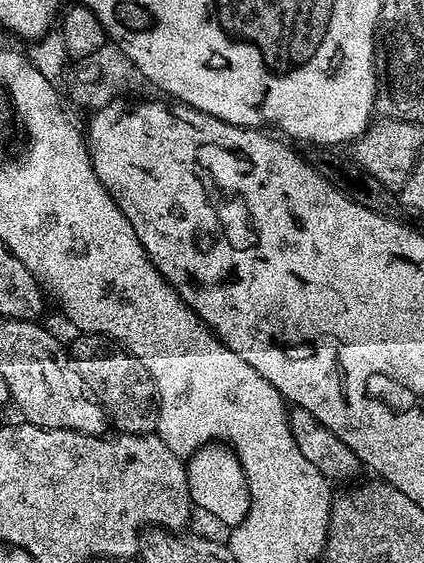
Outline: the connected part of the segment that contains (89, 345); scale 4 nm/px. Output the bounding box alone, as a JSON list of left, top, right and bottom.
[68,334,158,436]

